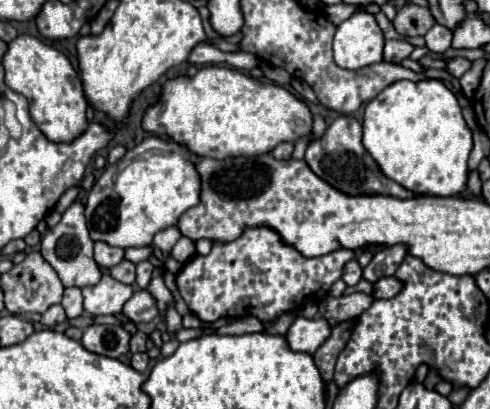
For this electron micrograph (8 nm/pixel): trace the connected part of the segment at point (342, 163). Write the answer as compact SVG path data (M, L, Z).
M339 116L321 136L321 140L315 140L305 154L305 162L309 164L309 168L327 184L331 184L333 188L337 188L343 194L349 196L371 196L371 194L383 194L383 196L395 196L395 198L415 198L419 194L403 188L401 184L397 184L395 180L387 180L377 162L369 156L369 152L363 148L361 144L361 124L351 118L351 116Z

